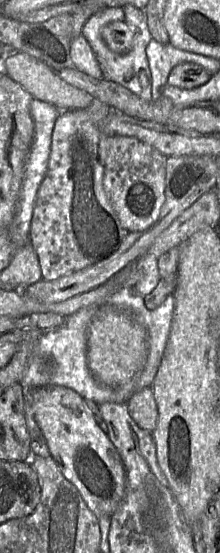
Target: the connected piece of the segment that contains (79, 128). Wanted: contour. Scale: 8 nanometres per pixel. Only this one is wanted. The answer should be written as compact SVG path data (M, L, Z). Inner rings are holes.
M94 99L91 105L85 109L62 111L60 116L56 120L52 134L52 143L50 148L48 167L44 179L42 180L37 192L36 202L29 230L29 243L33 246L38 256L41 274L44 280L55 280L66 274L82 270L110 258L118 250L123 239L129 233L125 228L122 227L104 188L105 170L99 153L100 140L103 136L106 136L102 133L102 121L112 112L115 111L110 106L99 101L98 99Z

